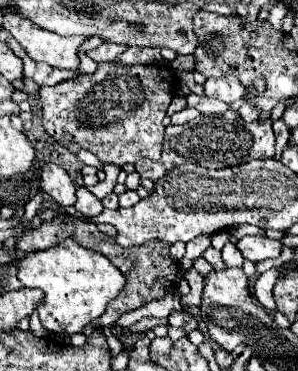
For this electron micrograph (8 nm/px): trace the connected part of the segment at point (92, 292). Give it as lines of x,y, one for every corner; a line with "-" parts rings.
69,237
49,249
27,253
17,261
17,269
23,287
39,287
45,293
37,313
43,327
51,333
81,333
87,323
101,317
107,303
125,287
123,273
105,255
85,249

